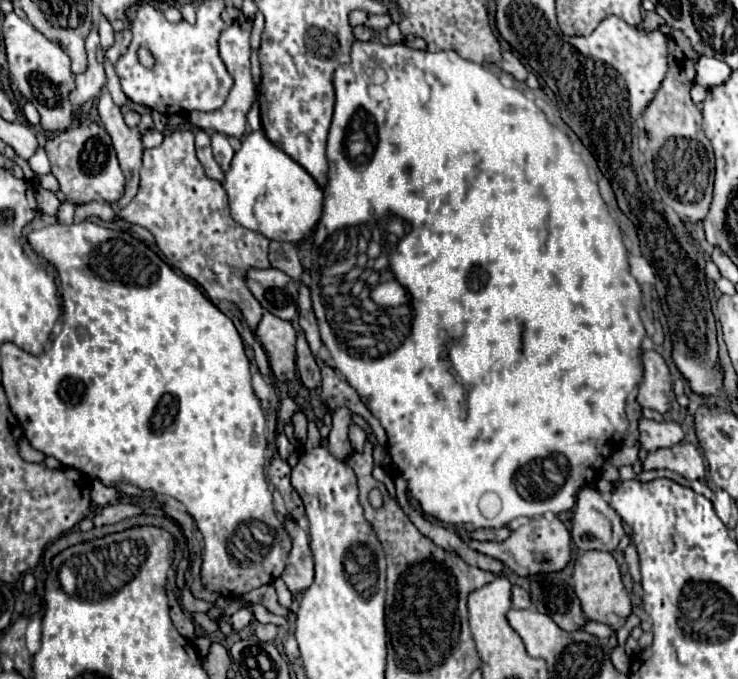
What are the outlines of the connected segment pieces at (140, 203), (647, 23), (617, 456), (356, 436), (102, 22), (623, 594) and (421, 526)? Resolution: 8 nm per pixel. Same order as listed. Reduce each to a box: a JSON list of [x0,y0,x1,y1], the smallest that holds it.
[[119,128,269,328],[641,12,665,32],[609,446,639,468],[349,424,365,452],[97,16,115,52],[573,550,631,628],[407,508,503,574]]

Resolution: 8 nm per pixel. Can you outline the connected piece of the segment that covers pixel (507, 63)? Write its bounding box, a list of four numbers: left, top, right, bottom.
[501,50,527,82]

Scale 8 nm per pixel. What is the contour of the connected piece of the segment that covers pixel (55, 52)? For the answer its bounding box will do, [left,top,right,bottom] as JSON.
[3,12,73,130]

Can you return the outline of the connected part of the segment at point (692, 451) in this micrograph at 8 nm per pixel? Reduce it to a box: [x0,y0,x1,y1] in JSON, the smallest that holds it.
[645,442,705,480]

